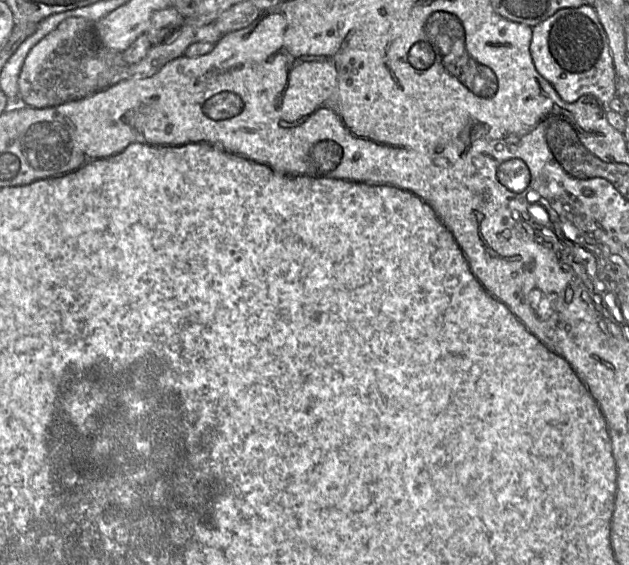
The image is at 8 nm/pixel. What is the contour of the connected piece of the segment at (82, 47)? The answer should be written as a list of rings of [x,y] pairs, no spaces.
[[[70,17],[56,29],[42,38],[28,53],[18,78],[18,97],[24,104],[33,108],[46,108],[82,99],[99,90],[108,88],[107,72],[122,64],[121,54],[103,46],[98,38],[96,21],[82,17]]]

